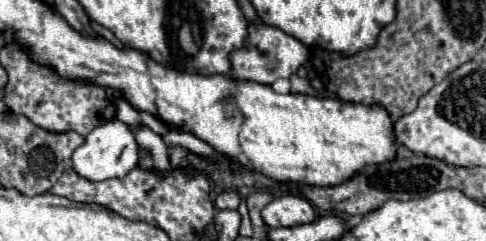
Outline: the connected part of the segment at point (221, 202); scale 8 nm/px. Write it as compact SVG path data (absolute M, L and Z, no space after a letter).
M222 192L222 194L216 198L214 204L216 204L218 210L226 210L226 208L238 210L238 206L240 206L240 194L238 194L238 192Z

